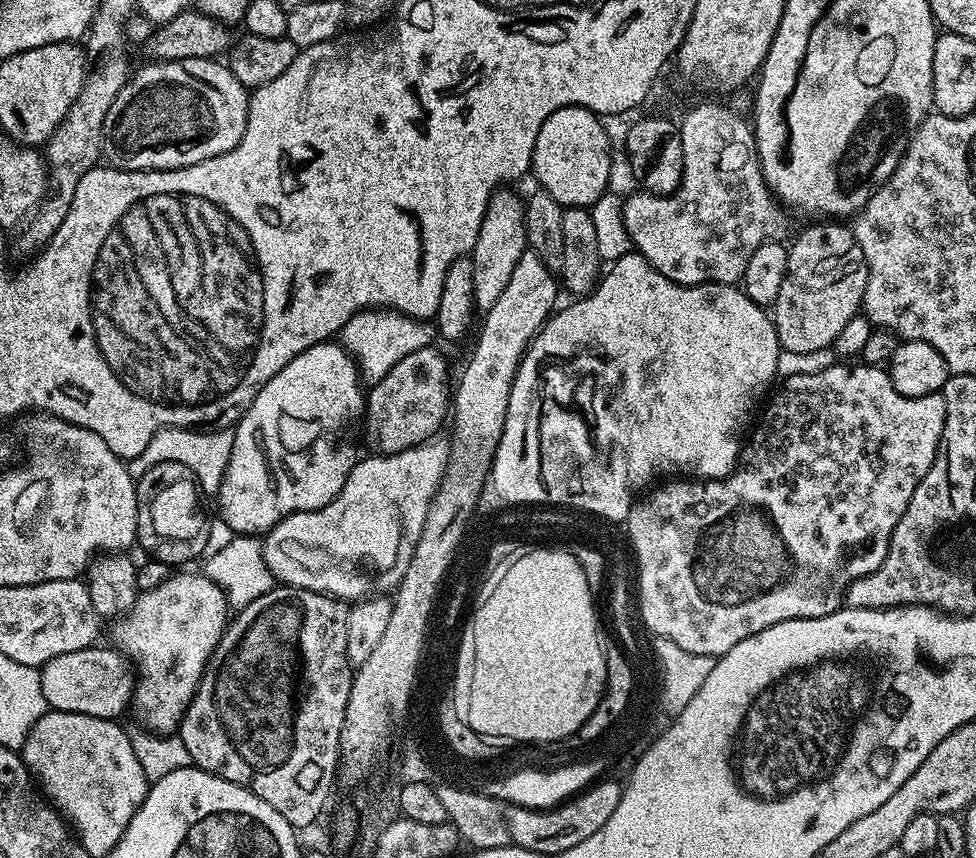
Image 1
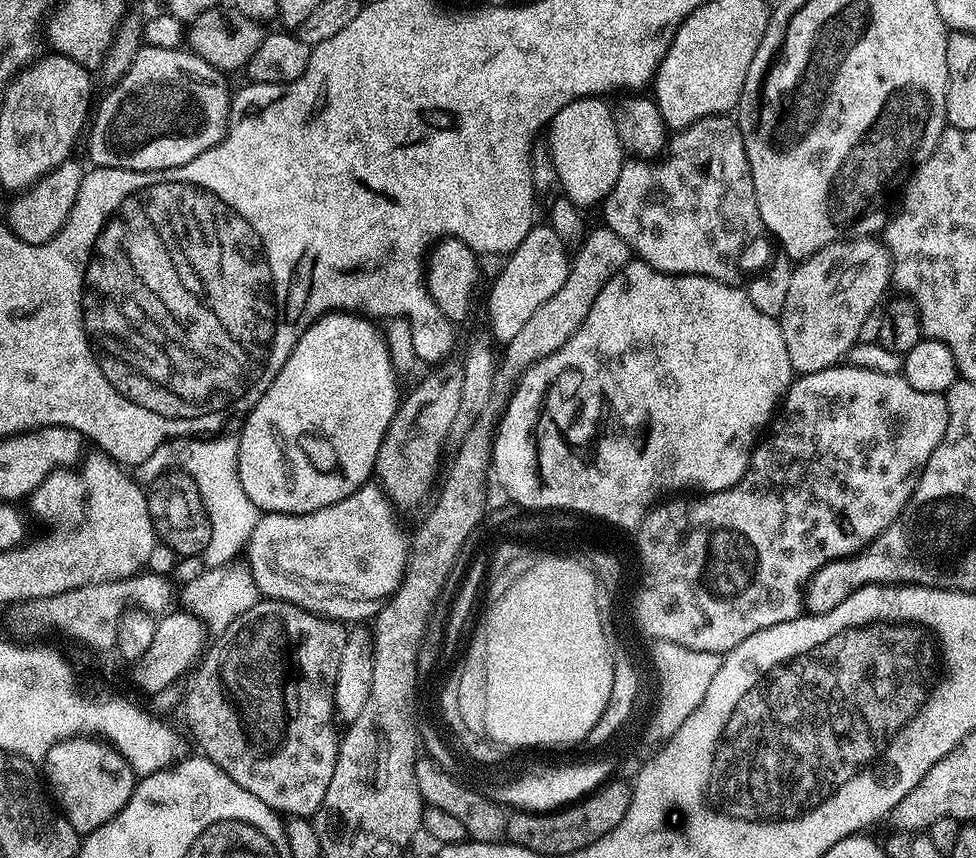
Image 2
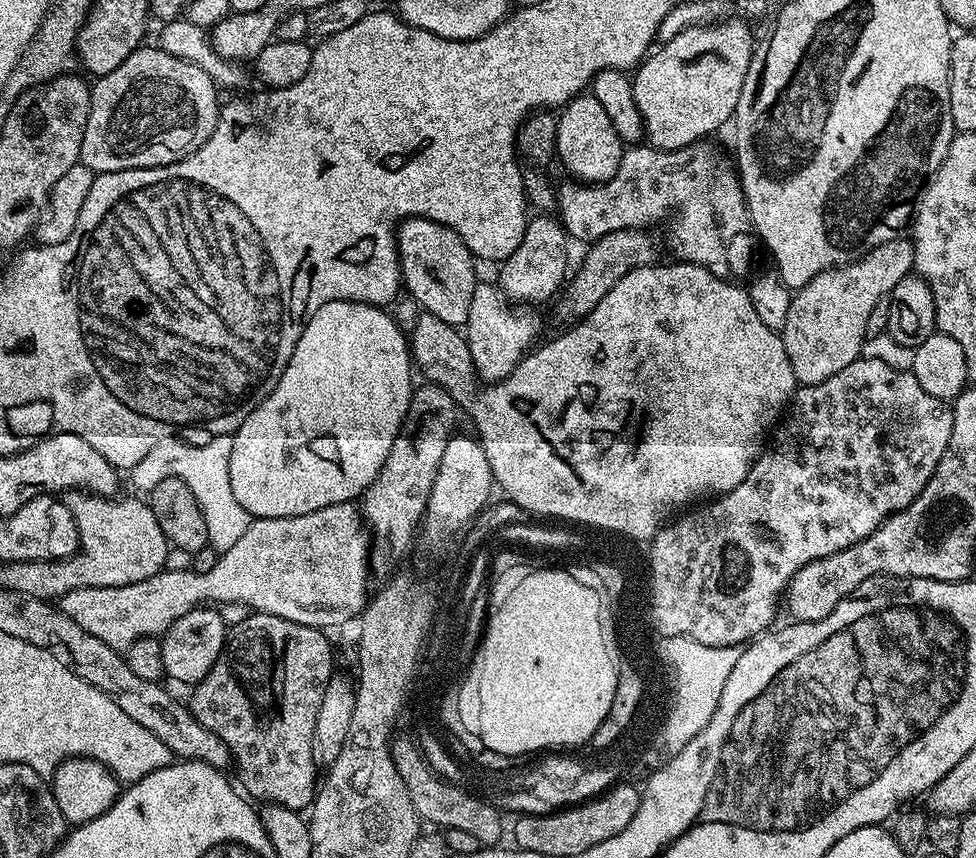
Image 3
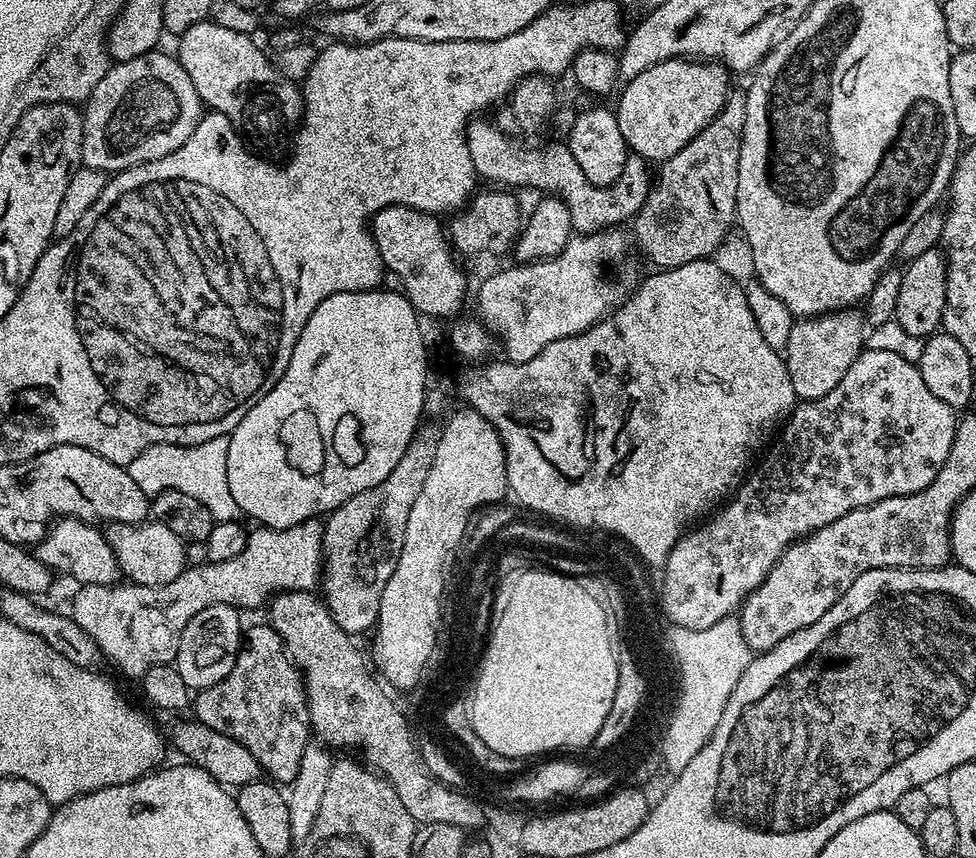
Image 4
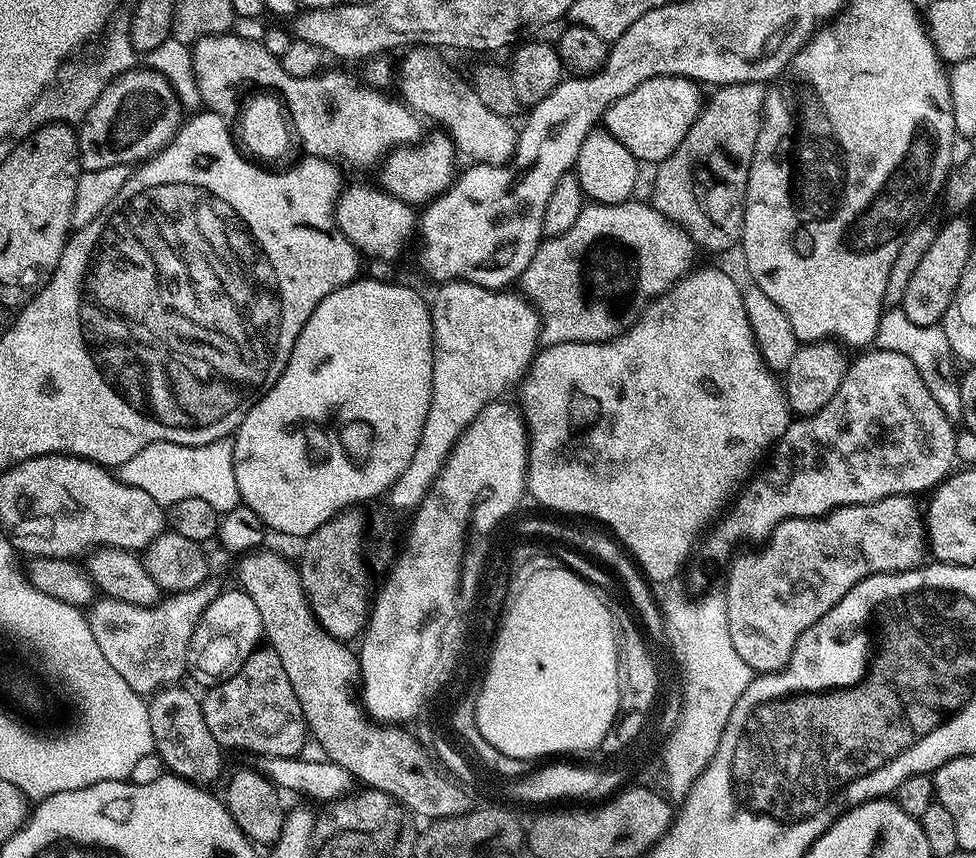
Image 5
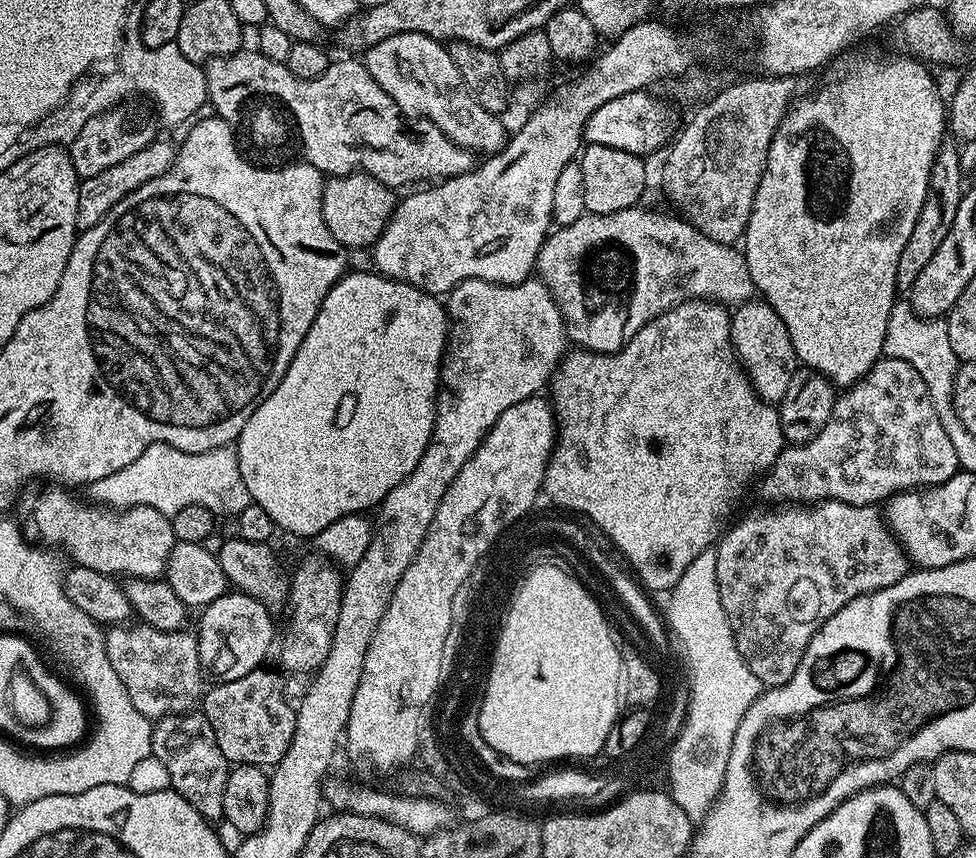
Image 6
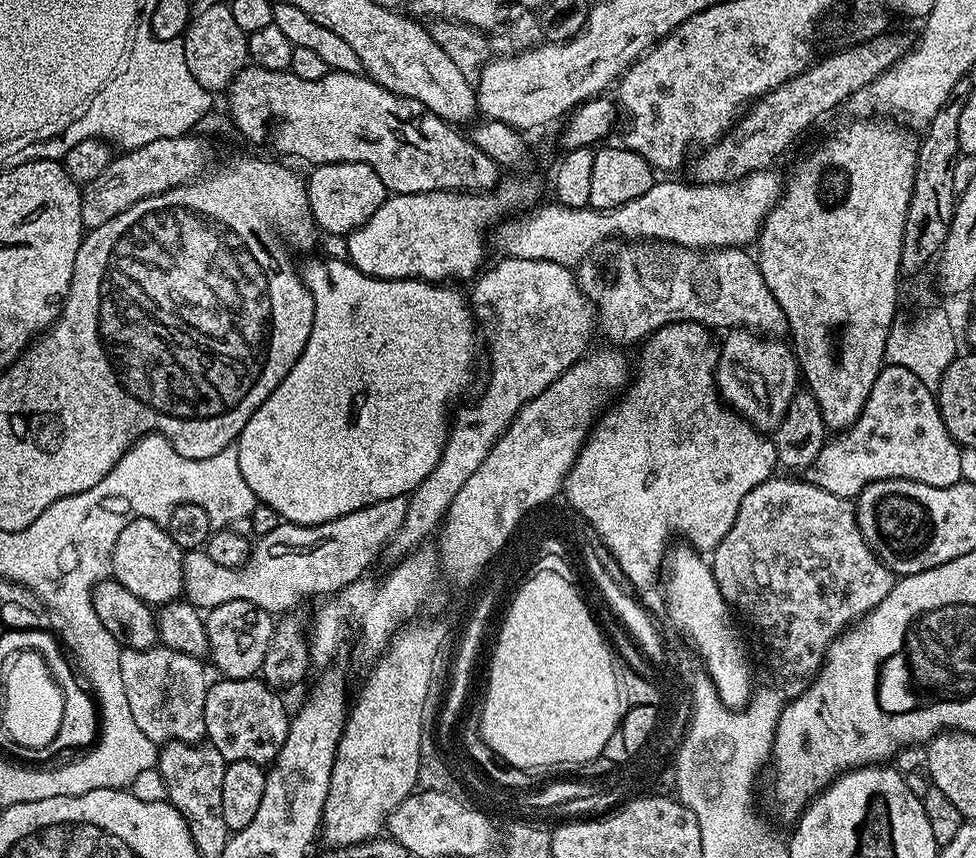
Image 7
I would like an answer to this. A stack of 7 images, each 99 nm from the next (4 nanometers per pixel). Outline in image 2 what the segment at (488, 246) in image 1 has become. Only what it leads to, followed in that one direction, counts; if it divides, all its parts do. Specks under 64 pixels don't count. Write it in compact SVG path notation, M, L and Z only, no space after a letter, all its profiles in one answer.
M445 358L439 364L429 367L428 373L416 384L416 389L408 397L399 401L394 418L382 438L382 446L378 446L378 458L374 469L375 479L388 493L389 499L397 505L416 504L424 496L428 482L436 470L436 458L440 454L440 446L448 439L450 426L458 414L458 406L462 403L462 378L464 365L459 359Z

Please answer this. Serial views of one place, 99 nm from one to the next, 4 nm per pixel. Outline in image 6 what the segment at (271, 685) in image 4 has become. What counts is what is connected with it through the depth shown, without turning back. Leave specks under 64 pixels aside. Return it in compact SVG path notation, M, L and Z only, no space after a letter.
M261 666L242 678L213 683L213 688L203 693L202 711L229 765L274 766L286 754L294 738L296 708L284 697L281 673L276 672Z

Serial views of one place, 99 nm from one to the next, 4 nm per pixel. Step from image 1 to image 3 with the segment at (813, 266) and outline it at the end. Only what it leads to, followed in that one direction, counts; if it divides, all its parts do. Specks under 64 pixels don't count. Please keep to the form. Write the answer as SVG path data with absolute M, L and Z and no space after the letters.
M897 238L870 250L859 260L851 264L842 264L838 268L827 268L820 272L806 286L795 289L790 302L790 314L786 314L786 326L782 333L786 358L790 358L790 366L794 370L797 385L826 382L826 378L834 378L838 370L846 370L850 362L861 359L860 351L866 339L866 321L870 319L870 310L878 306L878 302L891 296L894 286L902 282L913 271L914 250L908 238Z

